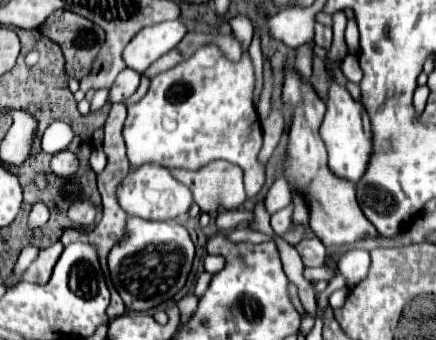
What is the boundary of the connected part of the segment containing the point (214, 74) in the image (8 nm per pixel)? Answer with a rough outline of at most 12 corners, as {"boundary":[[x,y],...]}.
{"boundary":[[215,45],[127,109],[133,169],[223,159],[265,183],[251,57]]}

